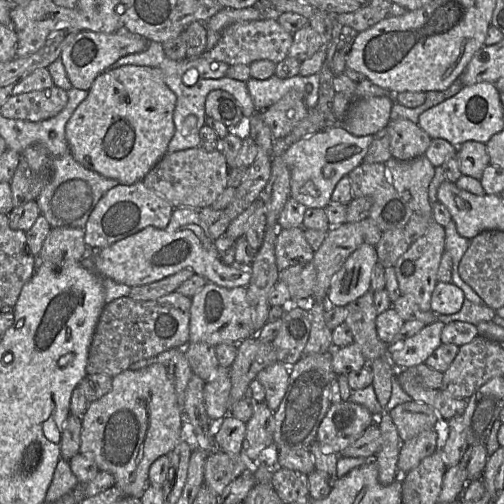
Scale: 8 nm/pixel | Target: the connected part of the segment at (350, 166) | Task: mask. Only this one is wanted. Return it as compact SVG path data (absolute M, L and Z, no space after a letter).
M336 124L290 145L283 160L290 174L290 197L307 208L325 208L331 202L338 181L361 164L373 141L373 135L354 136Z

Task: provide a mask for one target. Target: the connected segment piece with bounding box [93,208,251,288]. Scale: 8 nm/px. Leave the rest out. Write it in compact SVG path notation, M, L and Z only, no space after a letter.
M175 208L165 229L153 226L145 227L108 247L93 249L93 254L95 267L99 274L129 287L150 284L183 269L191 269L195 274L204 277L208 283L225 288L247 287L251 279L251 265L226 265L221 261L214 241L206 233L206 226L200 219L199 210L193 208Z

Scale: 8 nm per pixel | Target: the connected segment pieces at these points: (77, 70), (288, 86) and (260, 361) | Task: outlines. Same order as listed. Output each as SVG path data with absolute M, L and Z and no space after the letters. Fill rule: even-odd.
M126 30L115 33L80 31L62 49L60 59L72 87L88 91L94 80L121 57L144 51L149 41Z
M316 73L310 76L301 76L299 74L288 79L281 79L276 75L266 80L250 78L246 85L256 111L267 109L290 91L301 93L306 106L313 109L319 99L320 74ZM307 84L312 85L313 88L310 94L305 95L305 86Z
M251 336L237 345L237 355L230 368L231 390L228 398L228 414L231 407L245 397L249 384L257 374L277 362L276 351L271 342L261 342Z

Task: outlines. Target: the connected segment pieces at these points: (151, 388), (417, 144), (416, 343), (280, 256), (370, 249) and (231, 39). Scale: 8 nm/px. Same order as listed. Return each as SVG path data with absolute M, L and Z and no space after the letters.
M155 363L139 370L124 370L112 378L112 389L91 402L82 416L80 453L94 461L101 471L111 473L124 494L141 499L149 484L149 468L162 455L169 455L181 441L182 410L167 367Z
M407 119L390 121L387 130L392 158L399 161L410 161L425 155L431 144L430 136L418 124Z
M436 321L425 325L416 335L395 348L389 348L389 359L397 369L410 368L425 363L426 359L442 344L444 323Z
M303 227L281 229L275 244L276 266L279 271L313 261L314 251L304 237Z
M359 246L331 281L327 294L331 304L346 306L370 290L372 270L377 262L376 246Z
M264 18L261 20L236 22L227 26L221 33L216 45L206 50L203 55L215 61L222 61L229 65L247 64L257 60L271 60L279 63L289 57L288 53L292 46L294 34L285 30L278 20Z

